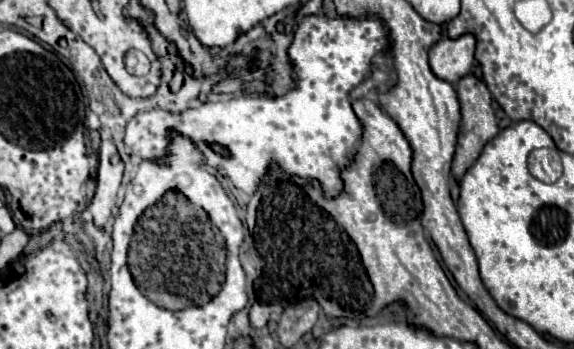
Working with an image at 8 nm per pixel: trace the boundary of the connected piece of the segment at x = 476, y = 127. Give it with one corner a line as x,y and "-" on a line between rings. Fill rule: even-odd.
464,76
462,80
458,80
456,92
458,92
458,100
460,100
462,120
460,120
456,154
454,154
454,162
452,162
452,174
454,174
456,180
460,180
464,176
464,172
480,156
484,144
498,134
498,124
496,124
496,116
494,116
494,110
492,110
492,104
490,104
492,96
490,96
490,92
488,92
488,88
482,80
478,80
476,76

